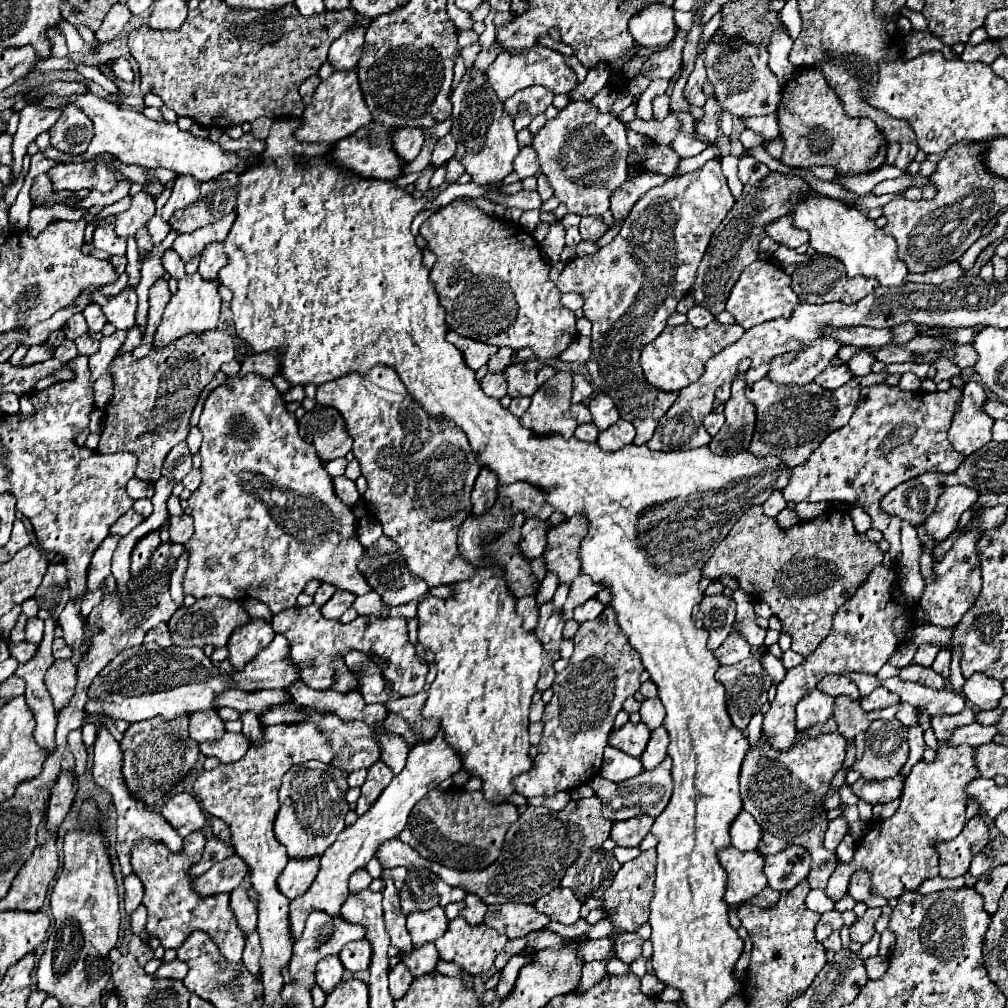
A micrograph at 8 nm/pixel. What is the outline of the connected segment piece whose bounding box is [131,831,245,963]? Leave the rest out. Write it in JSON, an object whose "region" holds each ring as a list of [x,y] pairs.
{"region":[[[195,831],[193,835],[187,835],[183,839],[183,849],[179,853],[169,851],[163,843],[153,839],[141,839],[133,851],[131,851],[131,865],[133,873],[143,883],[143,905],[147,907],[149,919],[147,919],[147,933],[151,937],[157,937],[163,945],[163,949],[179,949],[183,945],[183,939],[191,935],[193,931],[205,931],[219,947],[221,955],[237,963],[241,961],[241,951],[245,947],[245,935],[235,923],[235,915],[229,907],[229,893],[217,893],[201,897],[193,891],[193,877],[189,875],[189,869],[201,859],[205,849],[205,833]]]}

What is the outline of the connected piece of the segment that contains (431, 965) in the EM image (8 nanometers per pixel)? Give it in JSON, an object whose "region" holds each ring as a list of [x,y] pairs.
{"region":[[[427,943],[423,947],[417,947],[417,949],[409,951],[409,953],[403,953],[401,961],[409,967],[409,971],[413,973],[413,977],[427,975],[427,973],[435,971],[435,965],[439,961],[437,947],[435,947],[435,943]]]}

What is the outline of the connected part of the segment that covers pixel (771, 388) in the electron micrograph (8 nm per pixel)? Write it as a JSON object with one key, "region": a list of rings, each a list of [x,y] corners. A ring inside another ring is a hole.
{"region":[[[887,371],[871,373],[865,377],[853,377],[849,383],[845,383],[835,391],[823,389],[817,383],[809,385],[771,383],[771,379],[767,377],[747,385],[747,397],[753,399],[757,407],[757,427],[749,449],[755,455],[779,455],[791,469],[801,465],[807,459],[807,455],[811,455],[831,431],[837,431],[849,423],[857,407],[861,389],[885,383],[887,377],[889,377]]]}

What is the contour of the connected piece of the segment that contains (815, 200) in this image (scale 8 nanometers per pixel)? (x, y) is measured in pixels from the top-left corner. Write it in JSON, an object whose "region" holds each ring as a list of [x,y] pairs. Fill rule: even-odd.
{"region":[[[813,193],[793,205],[791,217],[795,227],[801,227],[809,233],[809,245],[817,253],[837,257],[847,267],[849,277],[857,277],[857,275],[873,277],[883,287],[893,287],[893,285],[899,287],[905,283],[905,275],[909,271],[905,269],[905,263],[897,257],[895,239],[891,239],[891,235],[879,229],[875,221],[867,217],[867,213],[857,211],[855,207],[849,207],[827,195]]]}

